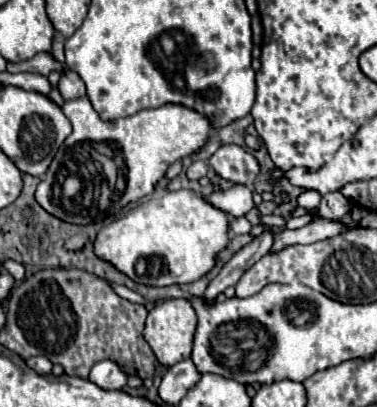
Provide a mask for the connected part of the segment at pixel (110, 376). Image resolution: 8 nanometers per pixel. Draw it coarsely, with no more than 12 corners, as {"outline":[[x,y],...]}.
{"outline":[[115,361],[93,365],[89,379],[101,389],[125,389],[129,373]]}

